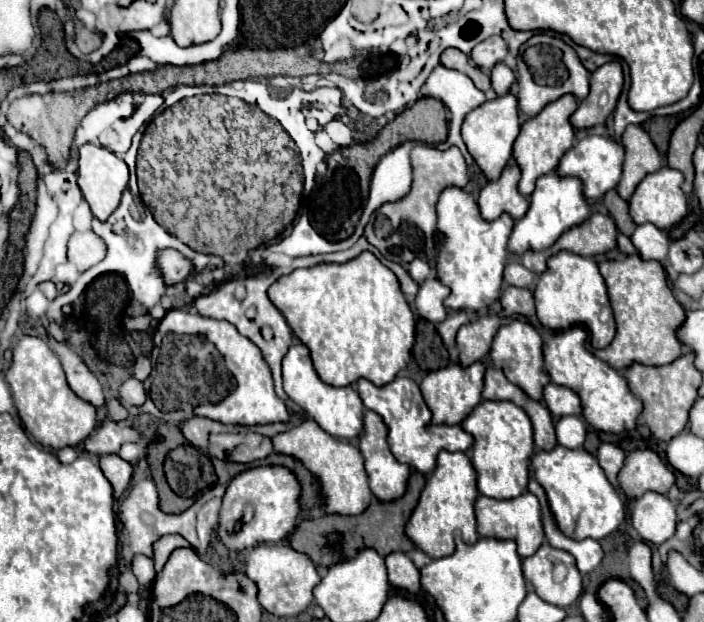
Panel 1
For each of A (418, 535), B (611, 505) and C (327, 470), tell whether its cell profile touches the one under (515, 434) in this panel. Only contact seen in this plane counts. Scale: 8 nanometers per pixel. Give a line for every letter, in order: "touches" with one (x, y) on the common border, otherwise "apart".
A: touches (475, 473)
B: touches (530, 459)
C: apart

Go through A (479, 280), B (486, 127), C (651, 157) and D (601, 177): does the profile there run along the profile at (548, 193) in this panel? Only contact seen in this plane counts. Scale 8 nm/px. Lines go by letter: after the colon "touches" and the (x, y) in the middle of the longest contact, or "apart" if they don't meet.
A: touches (509, 238)
B: apart
C: apart
D: touches (577, 179)

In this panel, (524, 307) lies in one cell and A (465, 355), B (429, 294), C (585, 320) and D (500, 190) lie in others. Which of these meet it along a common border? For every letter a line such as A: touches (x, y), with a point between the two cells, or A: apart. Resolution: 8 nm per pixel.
A: touches (503, 316)
B: apart
C: touches (534, 303)
D: apart

